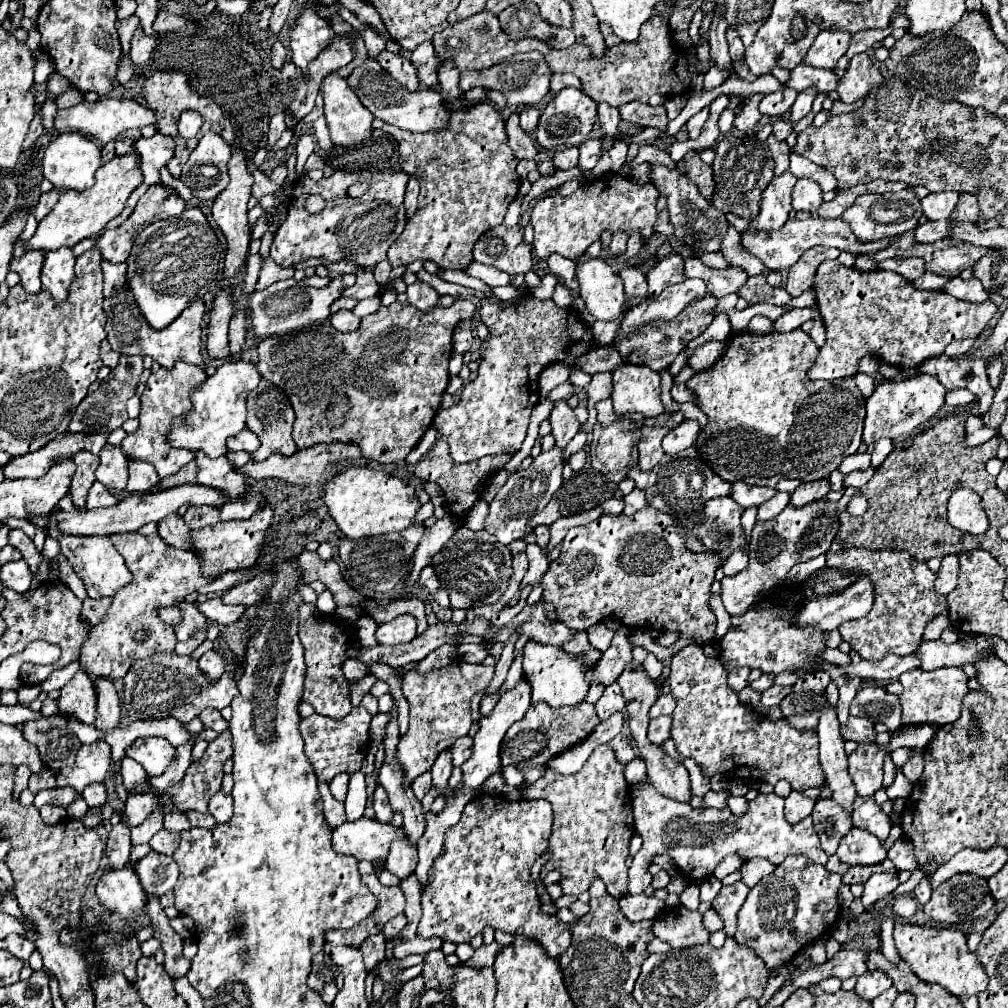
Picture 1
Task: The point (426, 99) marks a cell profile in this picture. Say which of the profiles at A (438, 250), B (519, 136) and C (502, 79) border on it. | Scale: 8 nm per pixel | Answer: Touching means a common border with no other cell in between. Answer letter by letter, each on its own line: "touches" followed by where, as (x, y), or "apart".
A: touches (415, 131)
B: apart
C: apart

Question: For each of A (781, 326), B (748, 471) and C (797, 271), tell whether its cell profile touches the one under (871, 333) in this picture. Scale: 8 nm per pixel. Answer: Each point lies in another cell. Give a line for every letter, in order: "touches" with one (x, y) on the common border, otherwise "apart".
A: touches (818, 310)
B: touches (823, 379)
C: touches (819, 265)

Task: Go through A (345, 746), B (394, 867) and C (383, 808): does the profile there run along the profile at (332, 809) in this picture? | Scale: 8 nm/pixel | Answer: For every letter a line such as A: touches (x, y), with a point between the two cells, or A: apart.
A: touches (323, 780)
B: apart
C: apart

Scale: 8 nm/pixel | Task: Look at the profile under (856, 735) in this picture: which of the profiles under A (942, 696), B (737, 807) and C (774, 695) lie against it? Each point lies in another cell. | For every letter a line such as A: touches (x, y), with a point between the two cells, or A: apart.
A: apart
B: apart
C: apart

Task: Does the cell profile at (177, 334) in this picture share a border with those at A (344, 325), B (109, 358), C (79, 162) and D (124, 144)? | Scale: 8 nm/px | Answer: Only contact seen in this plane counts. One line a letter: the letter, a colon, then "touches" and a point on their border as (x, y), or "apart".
A: apart
B: touches (112, 348)
C: apart
D: apart

